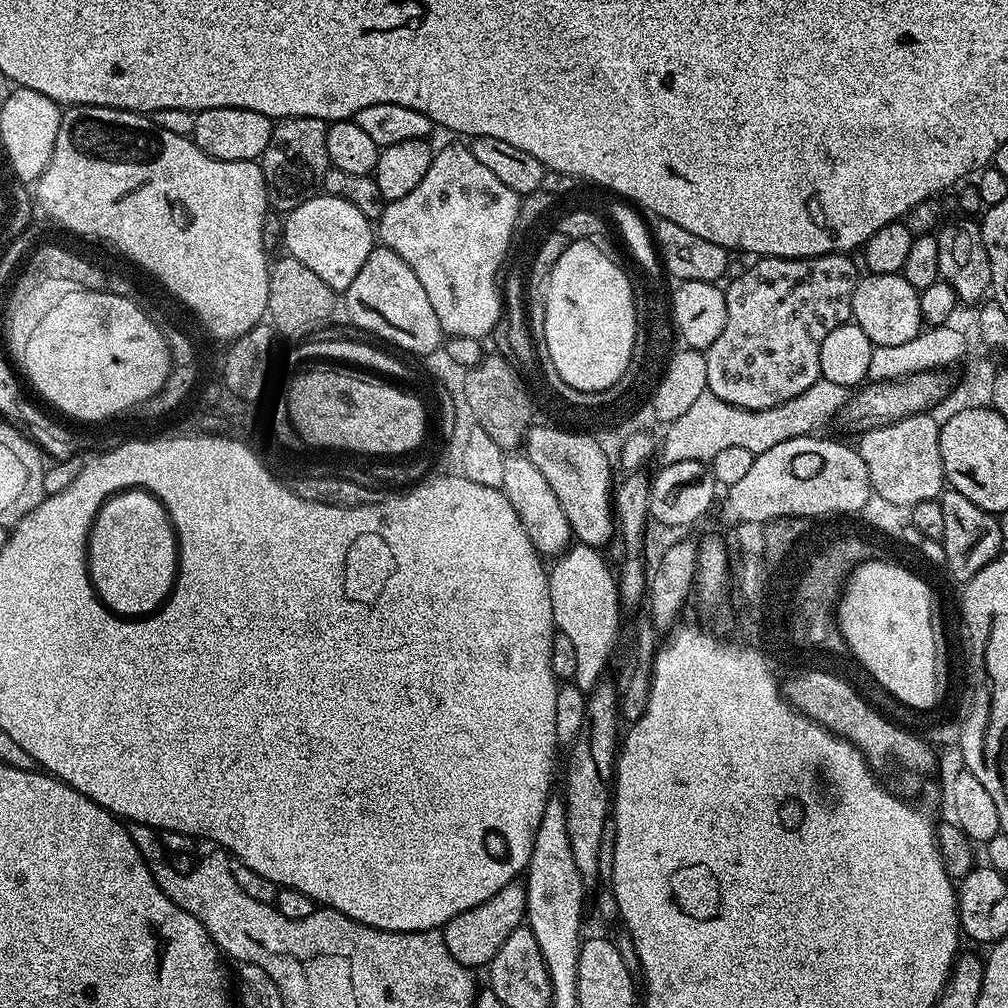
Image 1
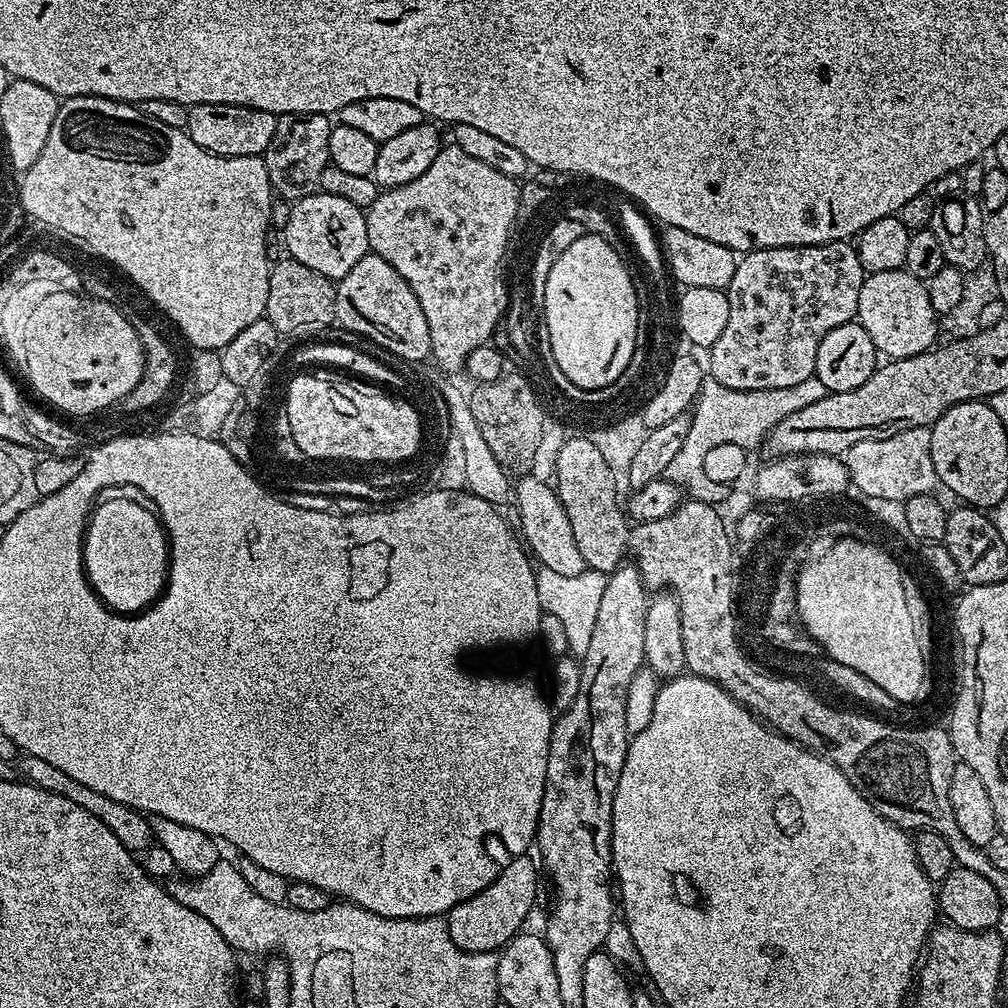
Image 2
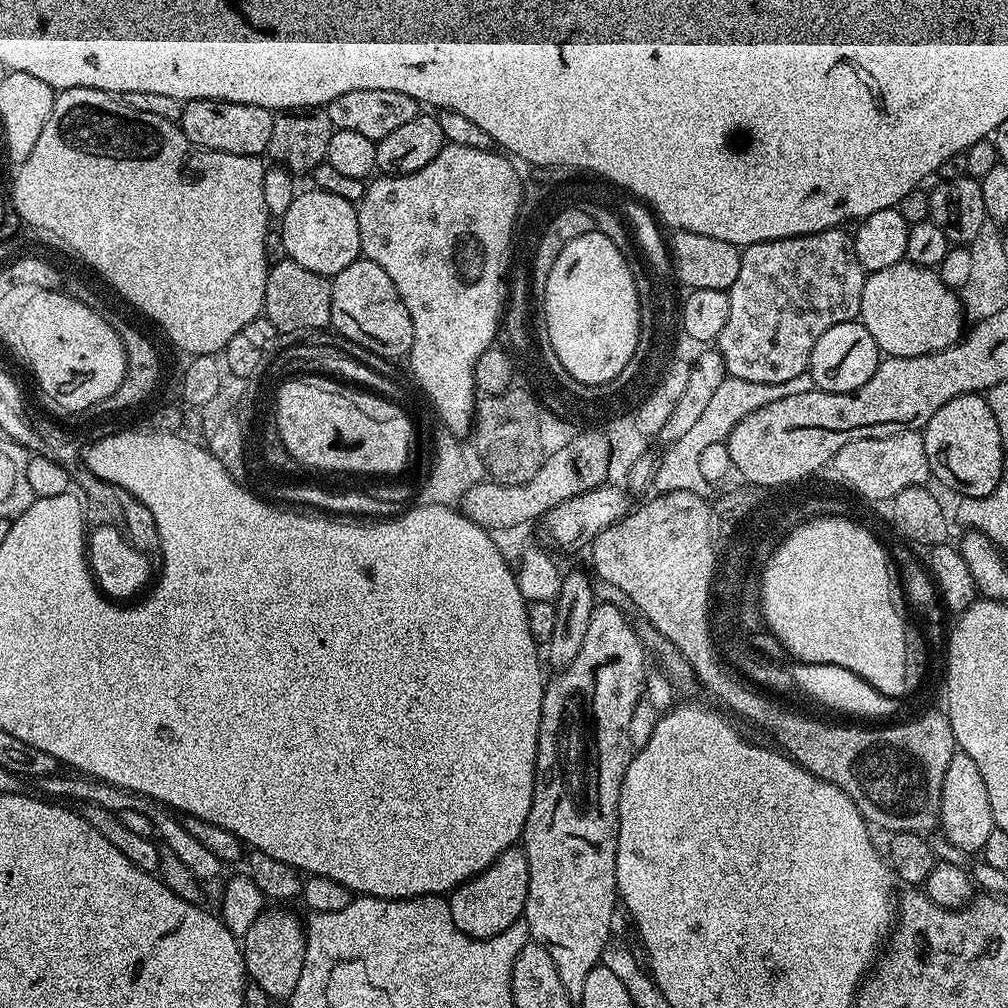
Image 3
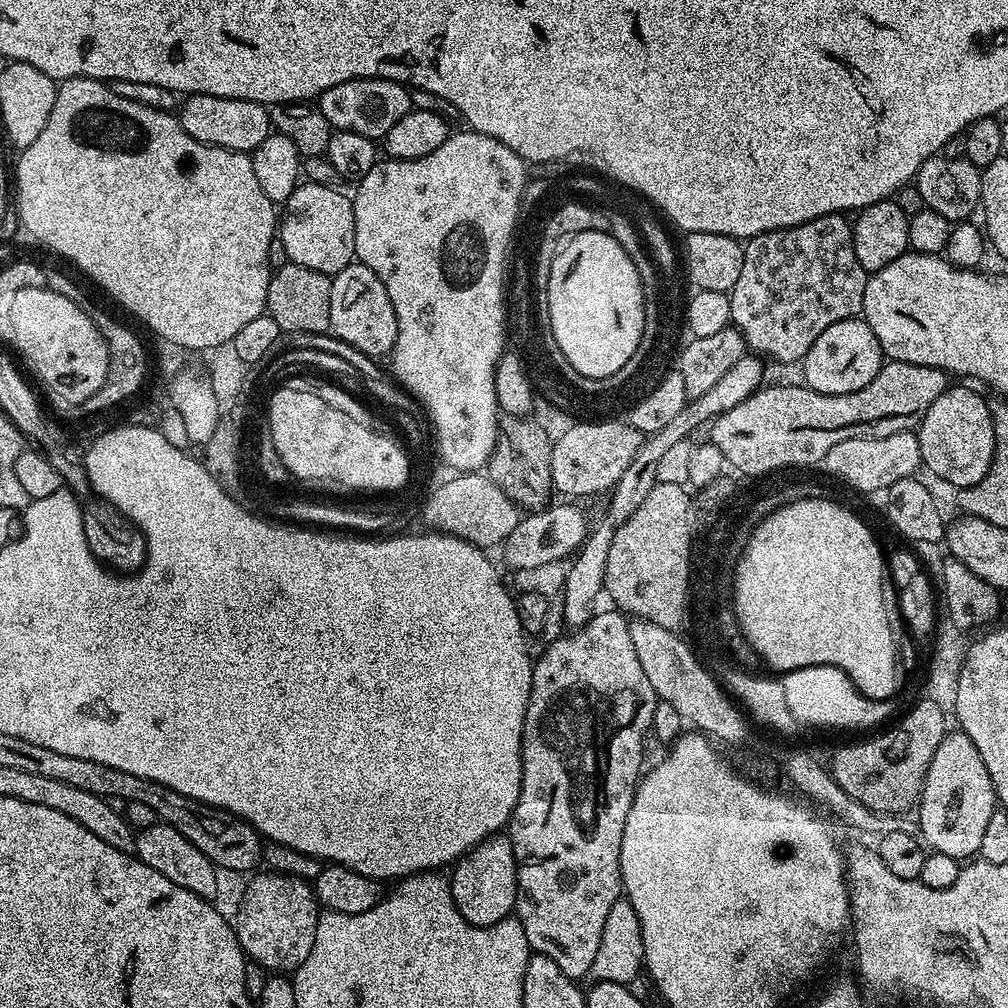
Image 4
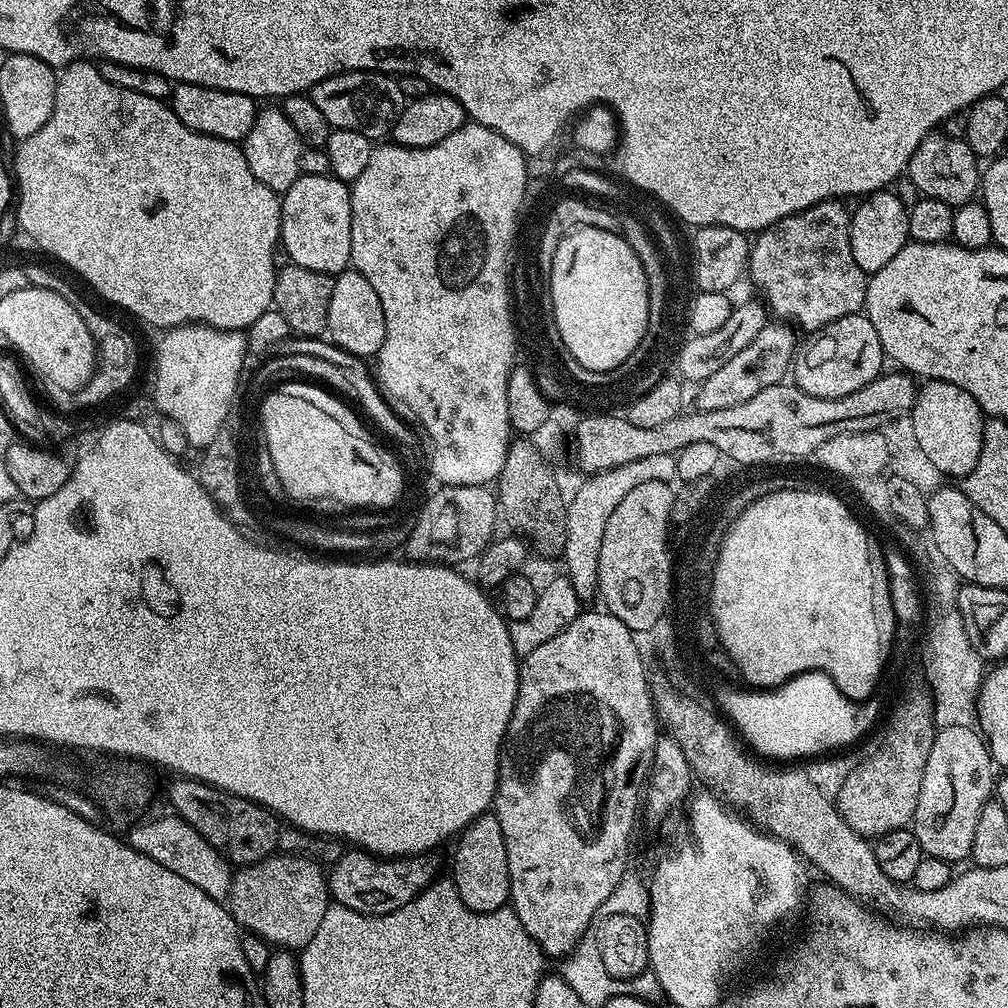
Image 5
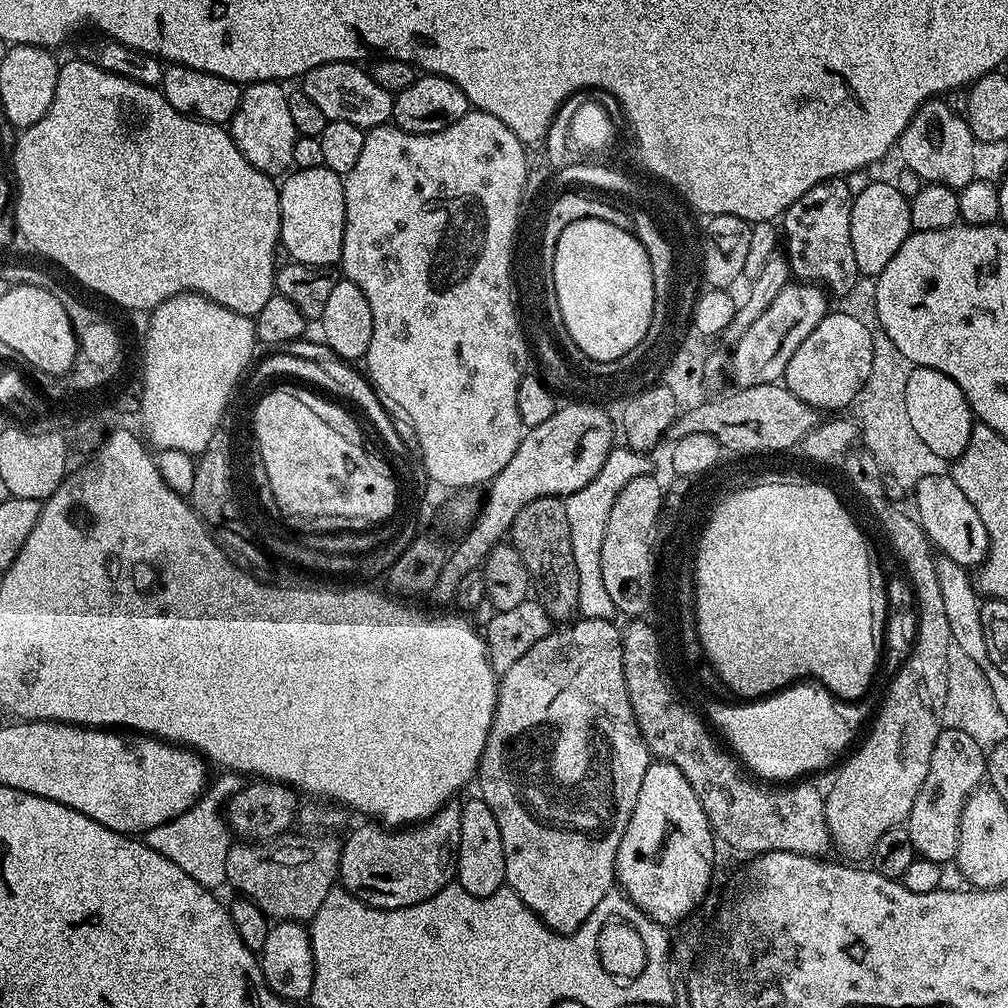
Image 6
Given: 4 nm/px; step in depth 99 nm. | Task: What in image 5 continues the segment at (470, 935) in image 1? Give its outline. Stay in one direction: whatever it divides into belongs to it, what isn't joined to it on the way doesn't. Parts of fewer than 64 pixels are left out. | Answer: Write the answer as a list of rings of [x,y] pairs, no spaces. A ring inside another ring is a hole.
[[[495,814],[474,818],[474,822],[464,827],[455,844],[450,879],[465,906],[475,912],[493,912],[505,907],[512,895],[510,866],[506,858],[506,842],[502,838],[502,826]]]

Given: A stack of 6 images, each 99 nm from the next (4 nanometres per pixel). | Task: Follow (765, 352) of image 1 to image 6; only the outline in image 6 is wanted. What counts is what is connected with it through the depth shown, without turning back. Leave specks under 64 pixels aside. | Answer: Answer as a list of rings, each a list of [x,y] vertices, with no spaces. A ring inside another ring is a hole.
[[[837,178],[810,186],[810,190],[790,205],[782,217],[782,251],[788,257],[791,275],[797,281],[819,285],[832,294],[845,294],[858,279],[854,246],[850,246],[850,210],[854,192],[848,189],[848,182],[847,179]]]

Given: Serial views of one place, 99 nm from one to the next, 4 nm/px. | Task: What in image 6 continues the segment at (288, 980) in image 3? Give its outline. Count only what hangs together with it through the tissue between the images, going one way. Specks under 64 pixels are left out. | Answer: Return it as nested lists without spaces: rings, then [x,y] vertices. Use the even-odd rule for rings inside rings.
[[[285,834],[272,840],[259,842],[236,842],[226,854],[225,878],[237,888],[241,897],[253,900],[265,916],[276,922],[308,922],[318,914],[318,906],[337,883],[340,875],[341,841],[331,840],[325,834]]]

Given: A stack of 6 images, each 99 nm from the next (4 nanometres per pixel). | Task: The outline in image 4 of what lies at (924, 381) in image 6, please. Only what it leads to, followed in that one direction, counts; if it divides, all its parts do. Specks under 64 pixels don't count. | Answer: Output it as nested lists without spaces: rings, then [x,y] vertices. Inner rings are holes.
[[[950,386],[938,398],[934,406],[926,410],[918,429],[920,438],[920,463],[925,469],[946,482],[954,482],[956,488],[969,488],[990,470],[994,458],[994,422],[989,401],[984,401],[972,388]]]

